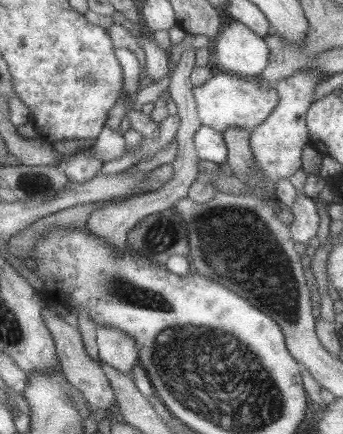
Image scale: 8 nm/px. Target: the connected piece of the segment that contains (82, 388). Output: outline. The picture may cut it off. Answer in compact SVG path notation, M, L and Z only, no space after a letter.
M44 306L42 317L45 326L52 334L55 342L56 353L61 362L62 371L71 383L81 394L82 398L88 403L90 412L98 412L98 410L108 410L111 405L116 405L116 395L106 374L100 367L98 361L94 361L86 351L84 342L82 341L79 329L67 323L64 318L55 314L48 306Z

